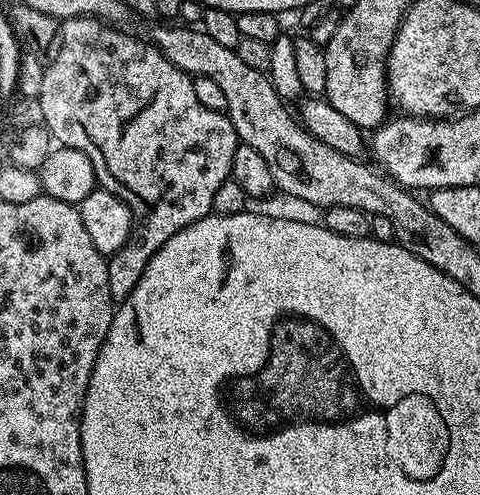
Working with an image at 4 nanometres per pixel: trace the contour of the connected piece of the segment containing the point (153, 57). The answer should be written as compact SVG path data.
M97 18L66 19L59 28L57 49L54 51L54 54L56 53L55 59L51 63L48 61L45 66L44 79L38 97L41 110L37 113L42 125L46 126L47 131L51 133L52 139L58 145L77 148L81 152L85 152L85 156L89 156L89 160L93 164L96 183L102 189L109 191L110 194L122 200L131 209L132 219L138 222L138 225L134 227L133 236L127 239L127 242L116 254L112 254L107 258L109 292L116 303L123 302L129 296L129 292L133 292L133 288L137 288L137 280L141 280L149 260L153 260L153 256L169 240L169 236L181 232L181 228L206 218L208 214L214 211L213 196L217 196L217 188L221 188L221 184L225 184L231 178L231 165L233 164L235 149L241 145L239 134L233 128L231 119L227 117L226 113L213 112L197 101L197 96L193 93L192 75L183 70L178 70L166 56L146 41L143 41L144 43L138 42L137 39L130 38L129 35L123 33L127 32L114 26L109 26L106 22L101 22Z

